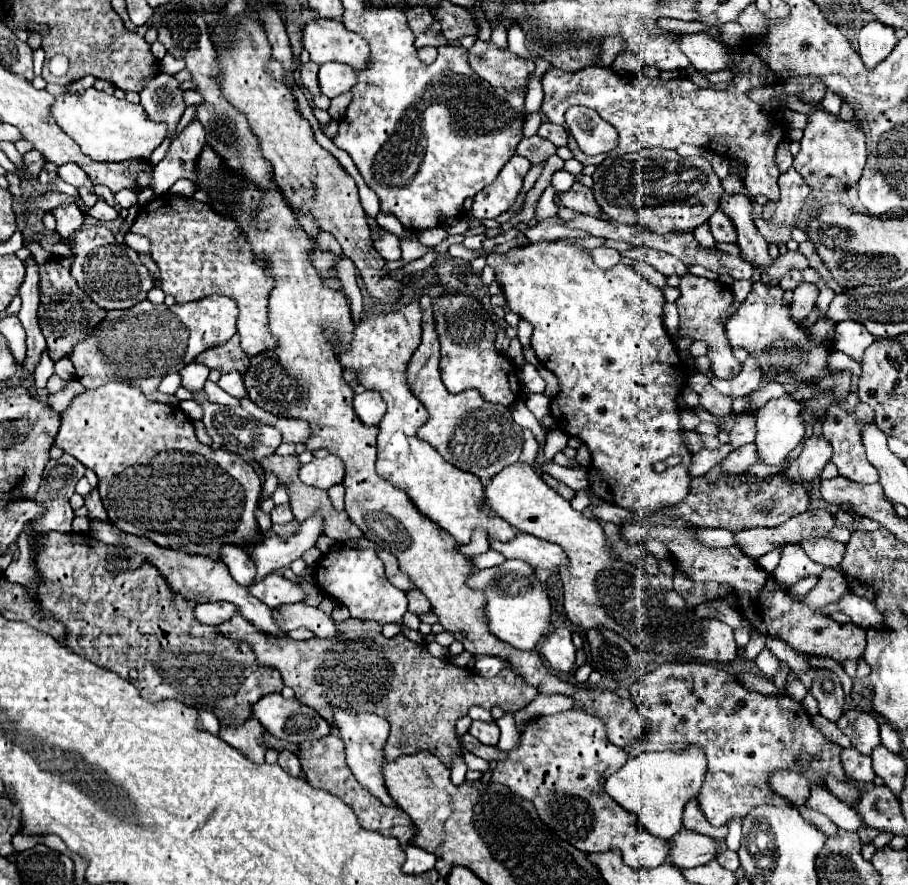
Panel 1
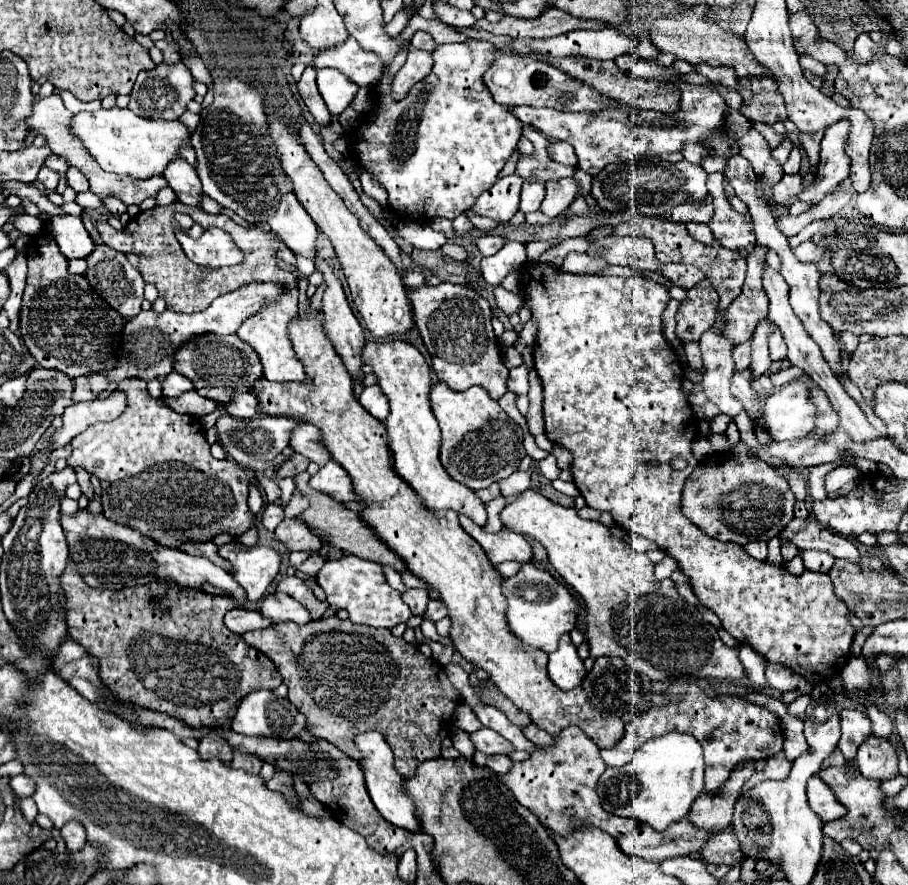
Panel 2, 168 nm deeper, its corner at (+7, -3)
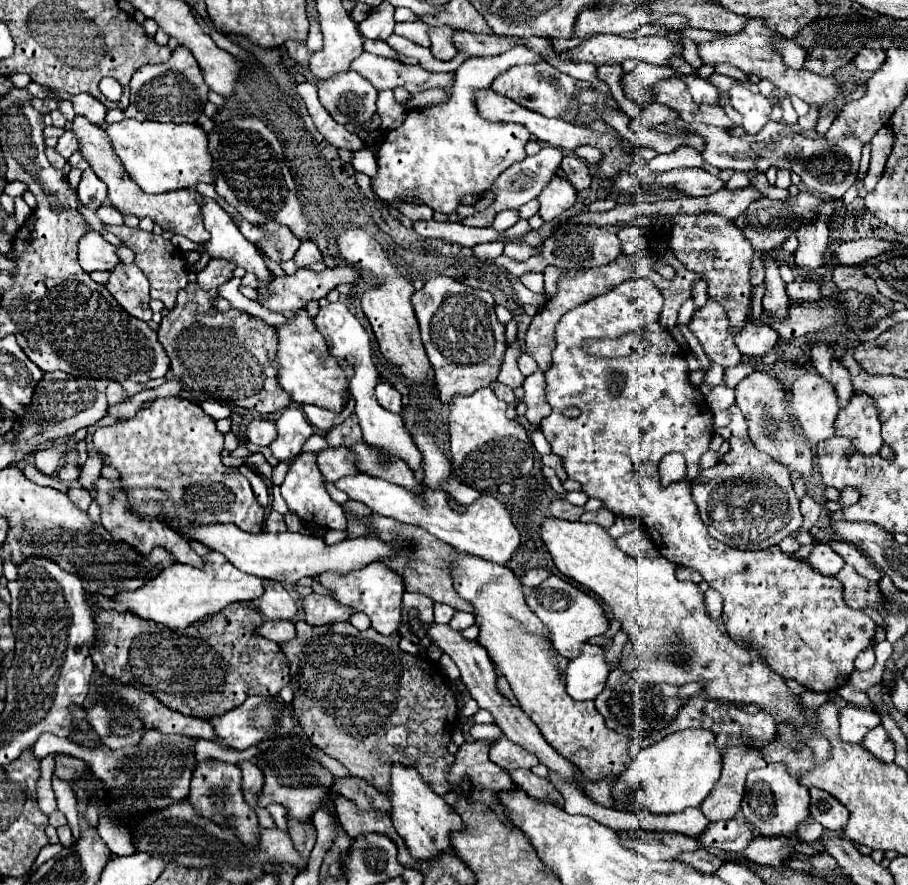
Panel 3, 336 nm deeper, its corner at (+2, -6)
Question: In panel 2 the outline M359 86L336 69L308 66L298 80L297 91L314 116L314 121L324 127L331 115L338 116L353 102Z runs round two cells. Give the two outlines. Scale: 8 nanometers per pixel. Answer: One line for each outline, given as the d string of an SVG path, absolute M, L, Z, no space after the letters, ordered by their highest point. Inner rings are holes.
M313 66L305 68L300 80L298 80L297 91L310 110L310 114L314 116L315 123L322 127L328 125L331 121L331 115L317 88L317 69Z
M317 69L317 88L330 115L338 116L353 102L359 86L336 69Z

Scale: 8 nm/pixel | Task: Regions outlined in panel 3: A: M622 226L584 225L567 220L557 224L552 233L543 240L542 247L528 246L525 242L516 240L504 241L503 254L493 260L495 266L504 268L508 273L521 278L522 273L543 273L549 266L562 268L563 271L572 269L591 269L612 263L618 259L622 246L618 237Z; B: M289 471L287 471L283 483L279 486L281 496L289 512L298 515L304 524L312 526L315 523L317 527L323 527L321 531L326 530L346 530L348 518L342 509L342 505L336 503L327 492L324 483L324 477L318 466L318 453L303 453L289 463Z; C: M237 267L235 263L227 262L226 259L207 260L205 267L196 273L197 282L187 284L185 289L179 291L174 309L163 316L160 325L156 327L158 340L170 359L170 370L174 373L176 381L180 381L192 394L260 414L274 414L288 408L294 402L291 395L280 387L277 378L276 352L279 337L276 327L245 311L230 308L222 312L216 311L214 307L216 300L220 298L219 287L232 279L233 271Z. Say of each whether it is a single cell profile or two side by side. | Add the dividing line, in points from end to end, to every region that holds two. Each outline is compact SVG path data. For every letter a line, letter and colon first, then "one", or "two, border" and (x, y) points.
A: two, border (538, 248), (534, 254), (521, 261), (507, 257), (504, 254), (502, 255)
B: one
C: one

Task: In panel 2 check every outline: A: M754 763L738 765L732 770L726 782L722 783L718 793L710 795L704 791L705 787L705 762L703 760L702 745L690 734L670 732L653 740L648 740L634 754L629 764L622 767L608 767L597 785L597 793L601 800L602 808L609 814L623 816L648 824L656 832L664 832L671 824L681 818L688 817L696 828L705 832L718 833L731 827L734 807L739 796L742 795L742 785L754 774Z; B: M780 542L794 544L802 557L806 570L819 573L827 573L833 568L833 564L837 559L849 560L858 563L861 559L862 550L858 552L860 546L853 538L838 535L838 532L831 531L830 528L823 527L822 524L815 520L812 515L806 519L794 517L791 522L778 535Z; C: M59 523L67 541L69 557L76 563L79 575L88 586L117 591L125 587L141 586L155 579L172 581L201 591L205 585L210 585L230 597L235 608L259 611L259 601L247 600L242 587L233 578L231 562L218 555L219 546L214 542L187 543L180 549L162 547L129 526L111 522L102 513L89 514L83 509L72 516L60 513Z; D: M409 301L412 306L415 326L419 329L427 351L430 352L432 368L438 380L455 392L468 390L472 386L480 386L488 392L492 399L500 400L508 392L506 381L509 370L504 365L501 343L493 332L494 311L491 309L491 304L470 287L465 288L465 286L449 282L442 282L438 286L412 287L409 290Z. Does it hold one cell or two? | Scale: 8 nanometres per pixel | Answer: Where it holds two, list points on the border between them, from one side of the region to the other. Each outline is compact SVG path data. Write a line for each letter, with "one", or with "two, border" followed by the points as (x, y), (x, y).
A: two, border (703, 790), (693, 801), (687, 816)
B: two, border (800, 551), (816, 549), (826, 551), (837, 558)
C: two, border (179, 549), (192, 555), (205, 557), (232, 574)
D: one

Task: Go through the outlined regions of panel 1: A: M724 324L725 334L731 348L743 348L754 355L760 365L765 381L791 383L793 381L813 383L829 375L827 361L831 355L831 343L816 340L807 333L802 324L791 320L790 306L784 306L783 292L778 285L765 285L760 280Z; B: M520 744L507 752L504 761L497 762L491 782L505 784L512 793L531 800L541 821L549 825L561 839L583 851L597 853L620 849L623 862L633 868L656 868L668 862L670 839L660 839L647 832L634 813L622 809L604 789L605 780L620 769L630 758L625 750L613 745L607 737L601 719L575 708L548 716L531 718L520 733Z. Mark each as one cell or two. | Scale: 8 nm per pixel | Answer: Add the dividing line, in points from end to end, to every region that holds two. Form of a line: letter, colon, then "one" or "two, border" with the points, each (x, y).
A: one
B: one

